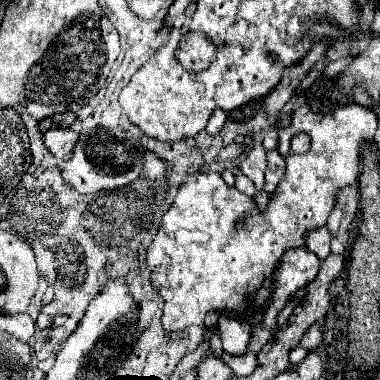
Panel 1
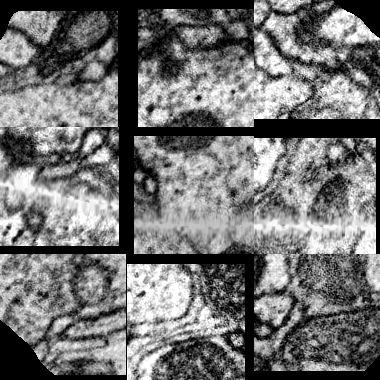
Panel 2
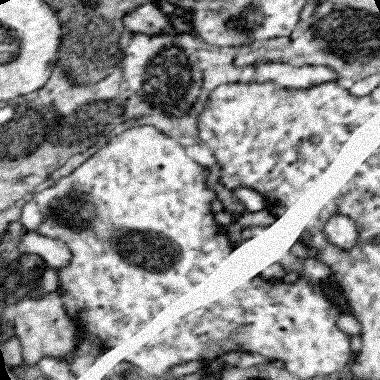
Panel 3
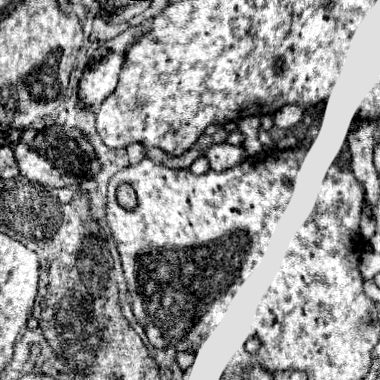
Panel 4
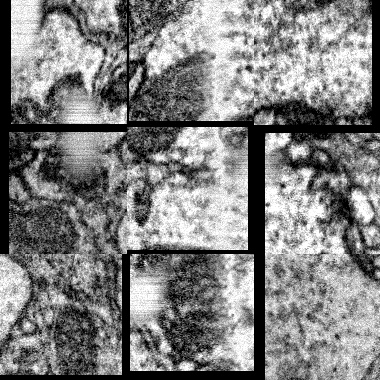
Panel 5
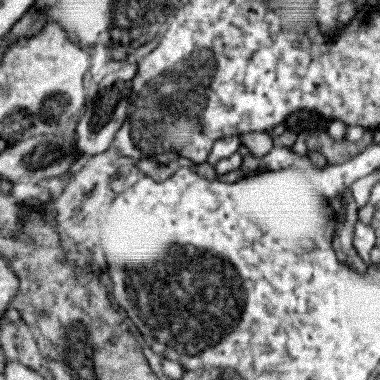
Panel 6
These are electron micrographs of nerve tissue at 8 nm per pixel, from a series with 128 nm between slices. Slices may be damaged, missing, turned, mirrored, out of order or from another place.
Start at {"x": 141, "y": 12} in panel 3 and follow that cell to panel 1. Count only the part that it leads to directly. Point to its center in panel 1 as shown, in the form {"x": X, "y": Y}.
{"x": 60, "y": 142}

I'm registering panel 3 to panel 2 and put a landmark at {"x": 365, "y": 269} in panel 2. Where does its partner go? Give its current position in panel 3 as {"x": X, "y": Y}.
{"x": 59, "y": 39}

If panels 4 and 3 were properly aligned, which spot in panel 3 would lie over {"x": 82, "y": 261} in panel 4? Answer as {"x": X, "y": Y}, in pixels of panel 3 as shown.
{"x": 62, "y": 124}

